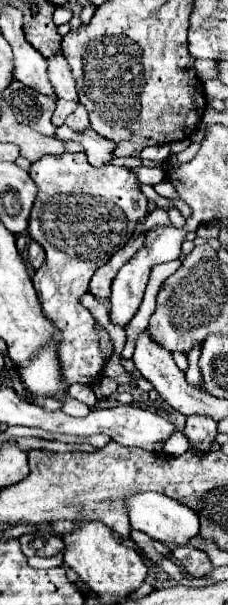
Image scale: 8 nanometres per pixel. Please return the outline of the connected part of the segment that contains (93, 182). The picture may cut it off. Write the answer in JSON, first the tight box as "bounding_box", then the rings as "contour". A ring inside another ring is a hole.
{"bounding_box":[30,154,148,386],"contour":[[[64,154],[64,156],[44,156],[38,162],[30,166],[30,176],[38,186],[38,196],[30,214],[30,236],[46,250],[46,260],[36,270],[34,276],[34,288],[38,292],[38,298],[44,308],[44,316],[54,322],[54,326],[60,330],[60,342],[58,342],[58,358],[60,358],[60,370],[62,380],[66,386],[72,384],[86,384],[92,386],[102,372],[104,356],[98,348],[98,336],[94,330],[94,316],[80,304],[80,296],[88,292],[88,282],[92,274],[112,258],[132,236],[136,224],[146,216],[148,200],[140,190],[140,182],[136,174],[130,168],[120,166],[102,166],[94,168],[88,164],[86,154]]]}

